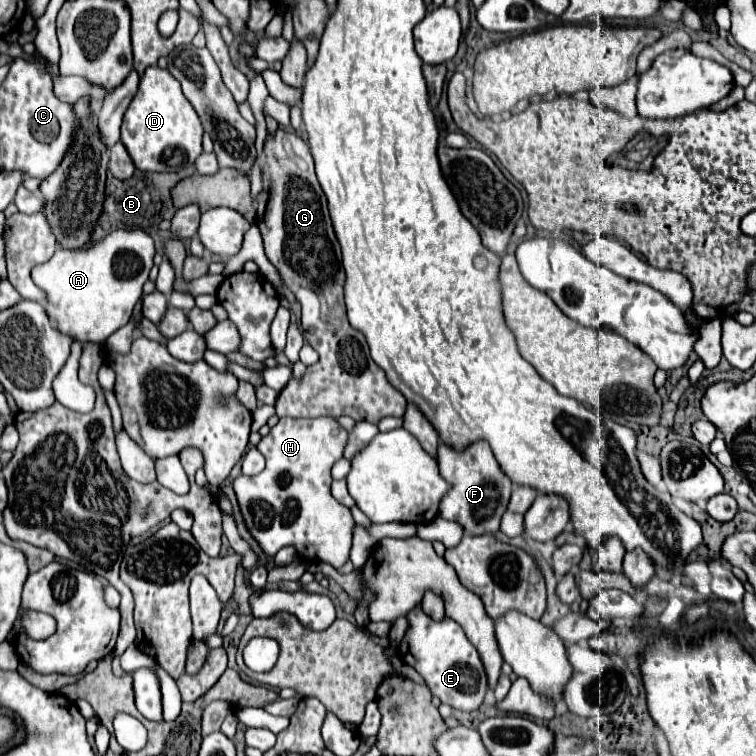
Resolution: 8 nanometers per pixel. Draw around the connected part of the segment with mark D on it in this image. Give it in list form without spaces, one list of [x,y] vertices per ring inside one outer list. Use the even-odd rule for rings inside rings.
[[[150,66],[140,78],[138,92],[124,112],[122,144],[142,172],[180,172],[202,154],[200,118],[168,70]]]

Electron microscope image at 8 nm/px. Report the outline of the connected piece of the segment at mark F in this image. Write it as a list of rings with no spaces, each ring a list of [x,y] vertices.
[[[484,440],[472,442],[464,450],[456,450],[444,442],[438,446],[438,466],[440,474],[452,484],[452,490],[442,498],[438,516],[446,520],[460,522],[466,532],[472,534],[488,534],[498,530],[500,516],[508,508],[510,492],[512,492],[512,480],[500,470],[500,464],[496,462],[492,448]]]

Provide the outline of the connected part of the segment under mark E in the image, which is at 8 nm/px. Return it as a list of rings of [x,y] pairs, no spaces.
[[[422,606],[412,608],[406,618],[408,632],[398,650],[398,654],[404,654],[402,660],[424,678],[426,686],[442,704],[448,704],[456,710],[476,710],[488,692],[488,684],[484,678],[482,660],[466,638],[462,626],[450,618],[432,620],[428,614],[424,614]]]

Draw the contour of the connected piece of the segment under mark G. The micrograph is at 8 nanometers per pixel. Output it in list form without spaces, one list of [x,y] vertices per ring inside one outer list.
[[[282,128],[276,134],[266,134],[264,140],[264,166],[262,166],[262,190],[256,196],[258,204],[258,218],[256,226],[260,228],[264,250],[268,260],[278,268],[286,288],[298,298],[302,304],[302,318],[300,326],[304,332],[306,342],[318,352],[320,360],[314,366],[308,366],[302,378],[292,378],[286,388],[280,392],[276,402],[278,418],[318,418],[318,416],[352,416],[354,420],[366,422],[380,422],[380,418],[394,416],[402,418],[406,410],[406,398],[398,394],[396,388],[388,382],[384,370],[372,362],[368,354],[368,342],[360,330],[354,330],[346,316],[344,306],[344,266],[340,262],[340,244],[336,242],[334,226],[330,220],[326,196],[320,188],[320,182],[314,172],[314,160],[310,154],[308,144],[294,132],[286,132]]]

